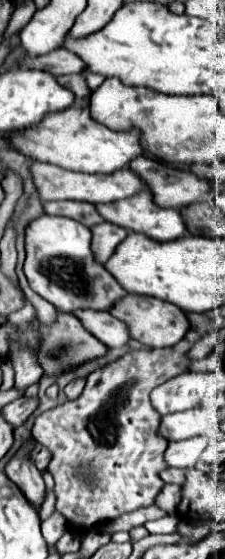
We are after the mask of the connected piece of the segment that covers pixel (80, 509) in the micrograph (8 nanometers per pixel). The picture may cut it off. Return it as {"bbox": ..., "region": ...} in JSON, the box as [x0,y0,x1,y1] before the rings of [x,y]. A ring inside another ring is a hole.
{"bbox":[32,314,208,532],"region":[[[188,314],[188,320],[190,330],[176,346],[126,352],[112,364],[94,370],[76,400],[66,400],[36,418],[32,436],[52,452],[48,470],[56,482],[56,512],[66,518],[68,526],[82,532],[96,524],[106,524],[126,512],[154,504],[160,494],[164,486],[160,472],[168,468],[164,462],[168,442],[158,436],[160,414],[150,404],[150,392],[188,370],[188,350],[206,334],[208,324],[204,314]],[[82,462],[92,462],[98,472],[92,486],[76,476]]]}

